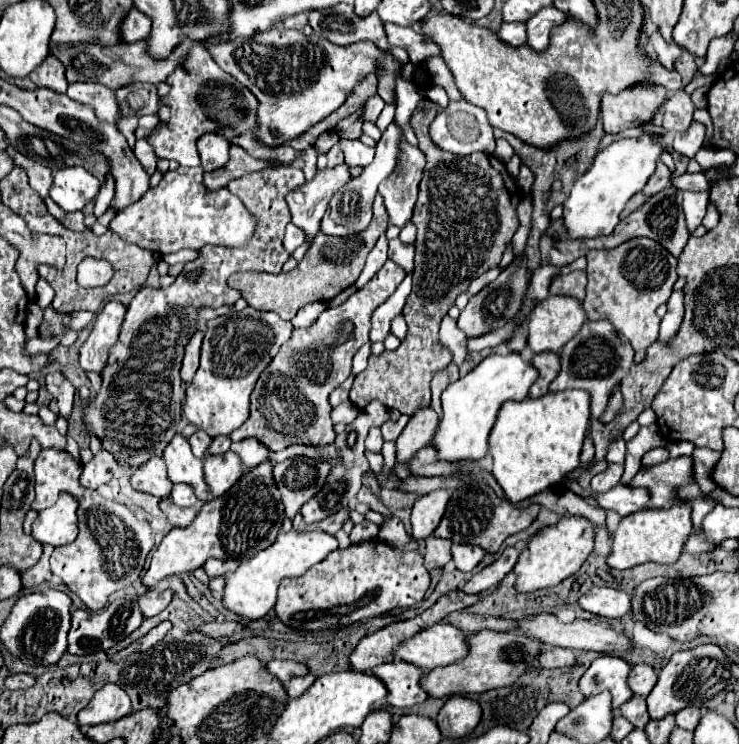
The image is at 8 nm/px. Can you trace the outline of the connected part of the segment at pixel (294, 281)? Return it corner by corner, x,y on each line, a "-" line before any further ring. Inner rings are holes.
378,194
373,203
373,221
363,233
351,235
351,237
329,237
329,235
319,233
313,239
313,245
307,251
307,255
303,257
303,261
293,271
289,271
289,273
281,271
277,275
257,273
257,271
235,273
233,277
229,277
229,285
233,289
239,289
241,295
247,299
247,303
251,307
255,307
257,311
275,311
283,319
293,319
295,313
303,305
313,303
313,301
331,301
343,289
351,287
357,281
357,277
361,275
369,251
373,249
379,235
383,235
387,231
387,227
389,227
387,211
383,207
383,198

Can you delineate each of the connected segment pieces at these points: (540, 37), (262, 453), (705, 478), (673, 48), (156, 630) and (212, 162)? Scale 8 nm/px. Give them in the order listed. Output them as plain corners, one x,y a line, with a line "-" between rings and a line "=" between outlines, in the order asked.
543,7
543,11
539,11
537,15
533,15
527,21
527,35
529,35
527,45
533,47
535,51
543,51
545,47
549,47
551,31
559,23
565,23
567,19
569,19
569,15
559,11
557,7
=
243,439
239,443
231,445
231,451
235,451
245,467
255,467
261,461
267,461
271,455
269,447
263,447
263,443
259,443
257,439
=
695,449
693,451
695,477
705,493
715,489
715,481
711,479
711,471
715,469
715,463
719,463
719,459
721,459
721,453
711,451
711,449
=
653,27
653,31
651,31
651,33
653,33
653,35
651,35
651,45
653,45
655,53
657,53
659,63
661,63
663,67
667,67
669,71
671,71
671,69
675,69
675,61
681,57
683,49
681,49
679,45
665,43
665,41
661,39
661,35
657,33
657,29
655,29
655,27
=
163,621
163,623
159,623
157,627
153,627
145,637
141,637
141,649
145,651
145,649
153,647
157,641
161,641
161,639
167,635
169,629
171,629
171,623
169,623
169,621
=
207,133
197,141
197,149
201,155
203,169
213,171
213,169
227,165
227,155
229,155
231,143
227,139
223,139
223,135

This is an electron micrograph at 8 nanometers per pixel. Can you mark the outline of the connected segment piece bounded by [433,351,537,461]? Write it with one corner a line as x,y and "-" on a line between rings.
509,351
505,355
491,353
487,355
473,371
465,377
449,385
443,395
443,417
433,439
433,445
439,451
439,459
445,461
481,461
487,453
487,439
491,435
491,427
495,425
499,407
509,399
525,399
529,395
529,387
537,381
537,367
525,359
521,353

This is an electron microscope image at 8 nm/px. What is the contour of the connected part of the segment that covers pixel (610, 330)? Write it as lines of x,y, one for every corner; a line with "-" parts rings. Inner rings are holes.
607,319
587,321
581,327
581,331
561,349
561,371
551,383
549,391
565,391
565,389
589,391
591,393
591,417
597,419
605,411
613,391
619,387
623,377
627,377
631,367
635,365
633,355
635,351
631,343
627,343
627,339
623,339
623,335
619,335
615,327
607,323

